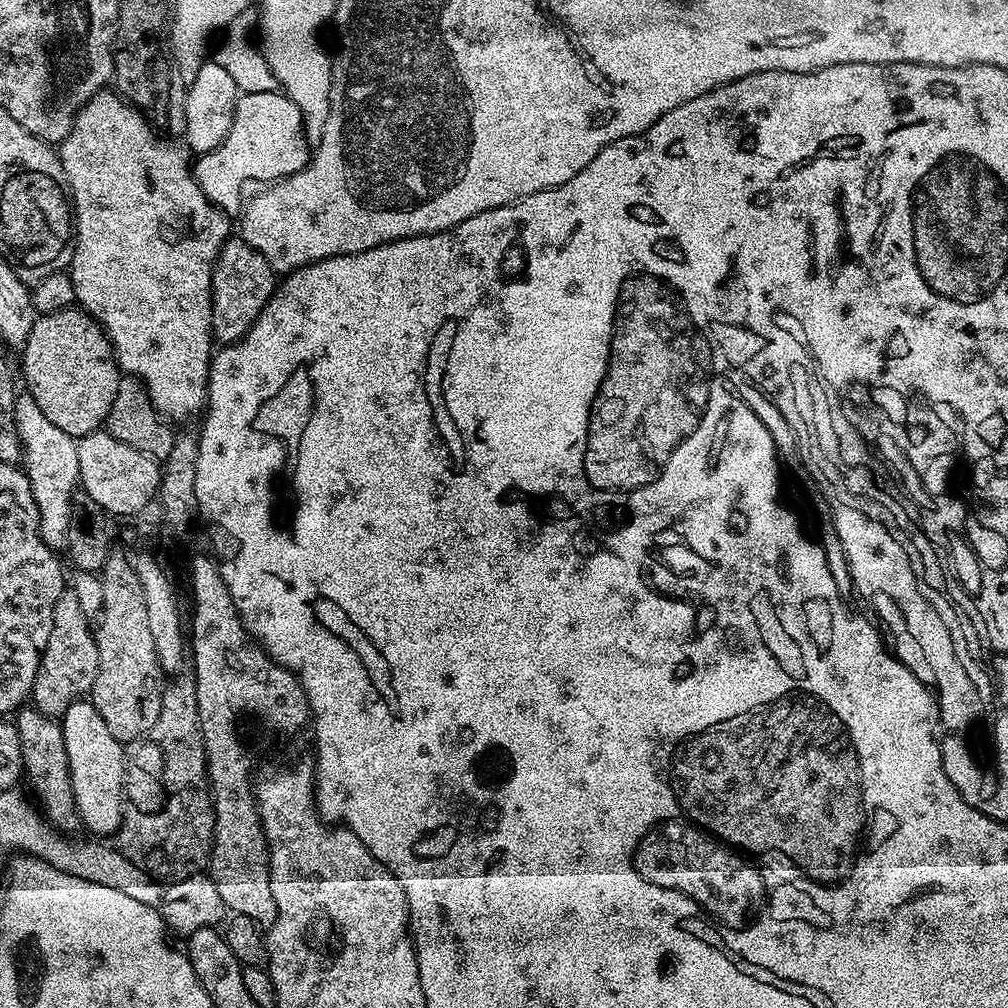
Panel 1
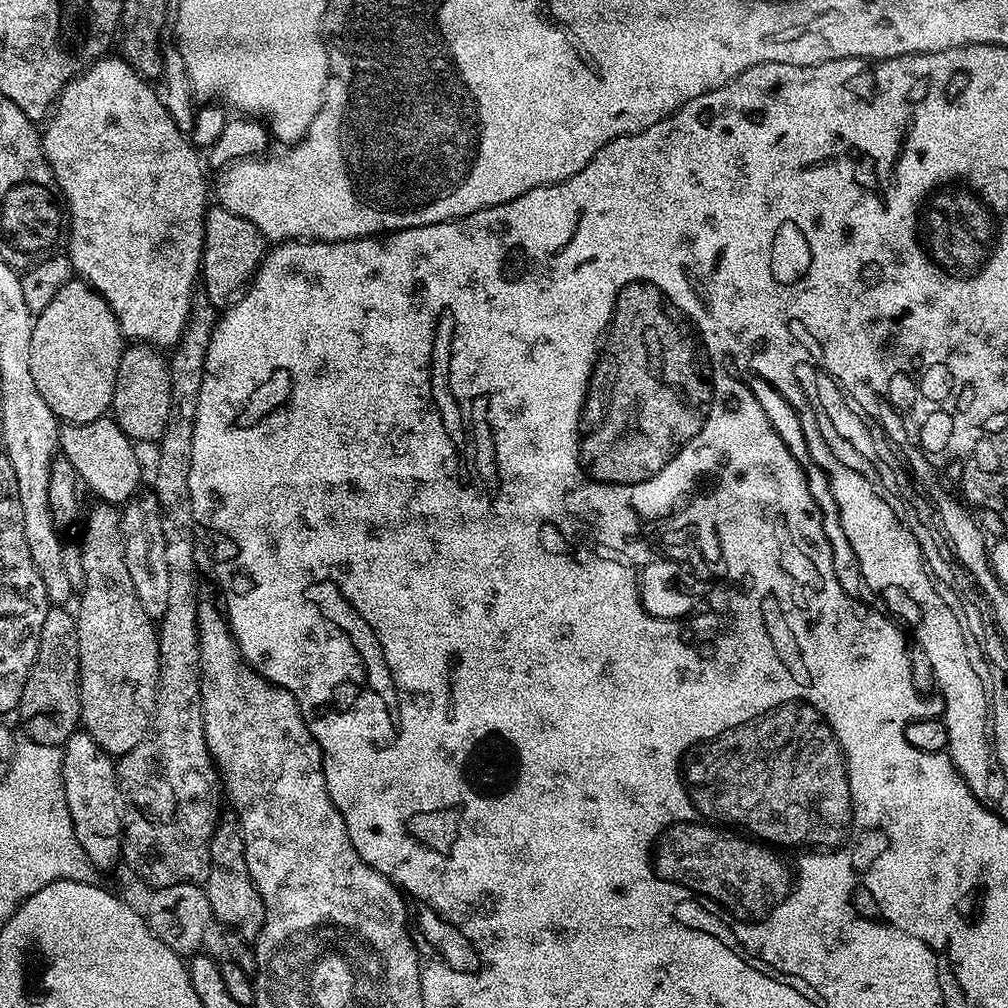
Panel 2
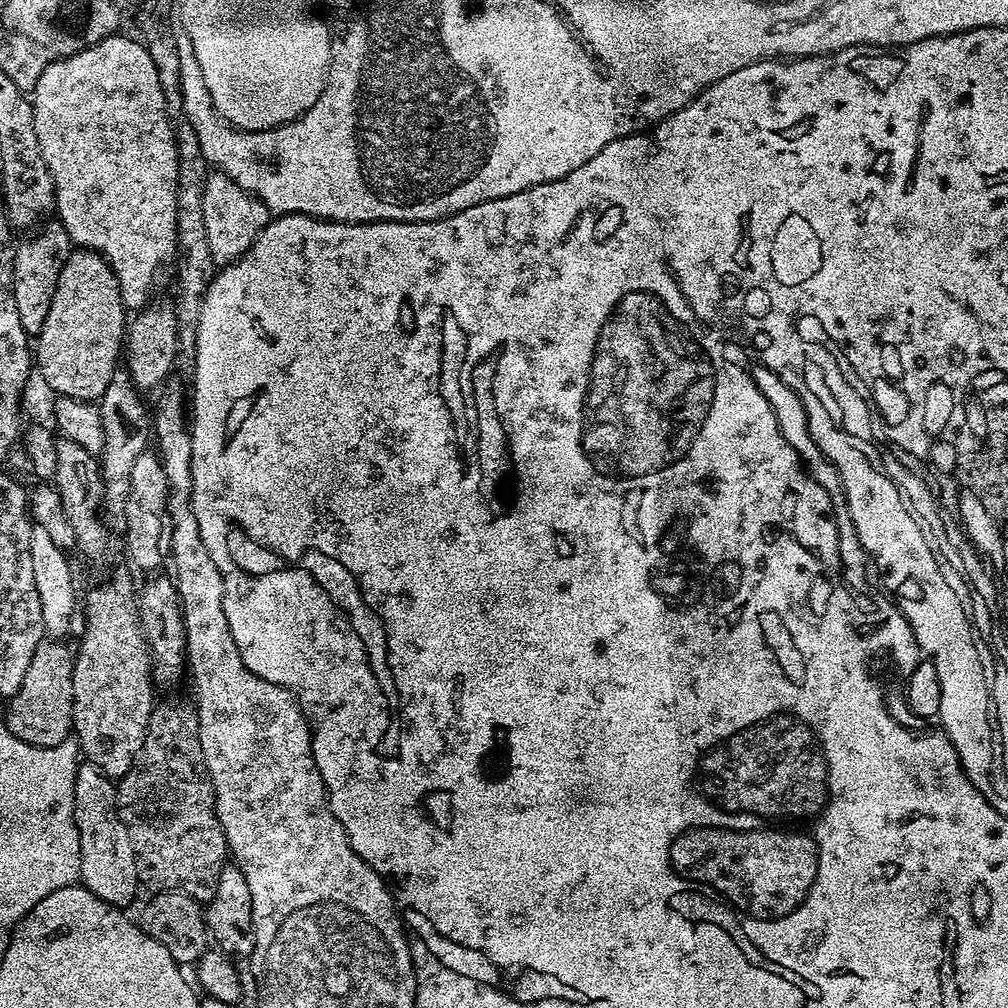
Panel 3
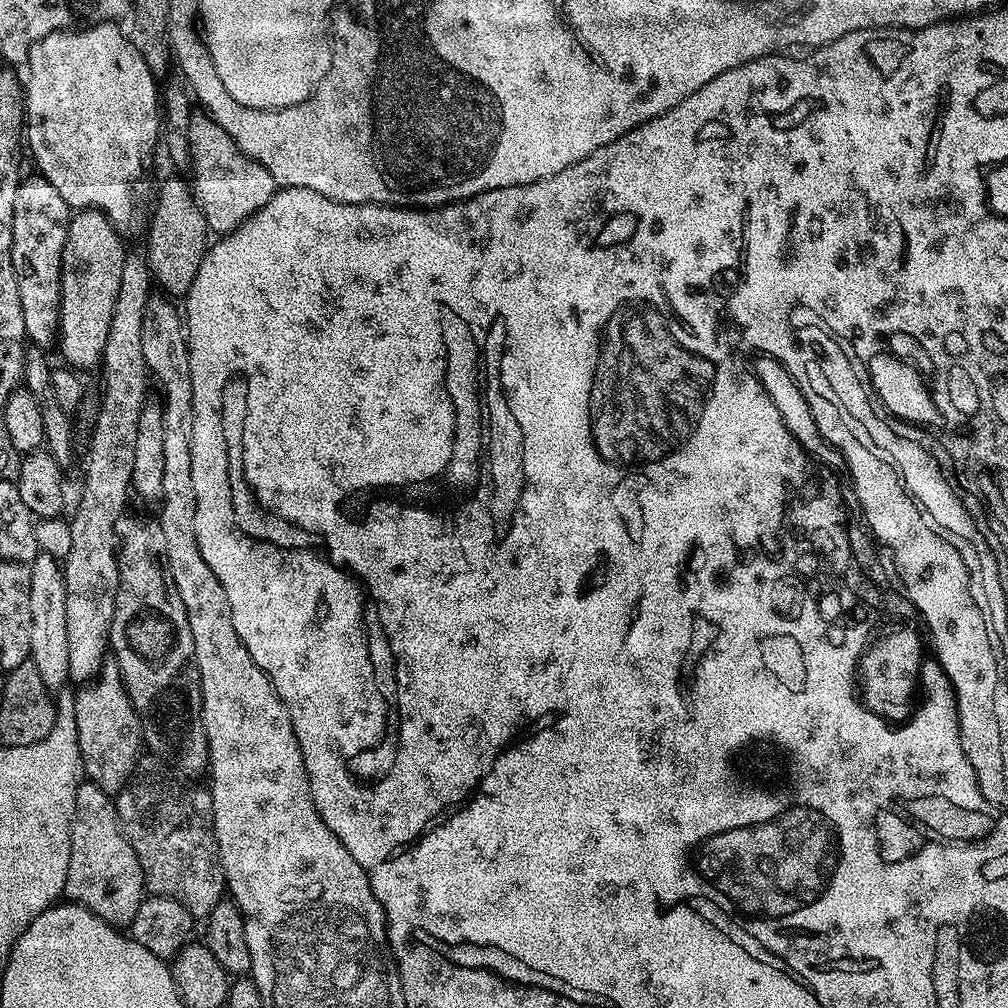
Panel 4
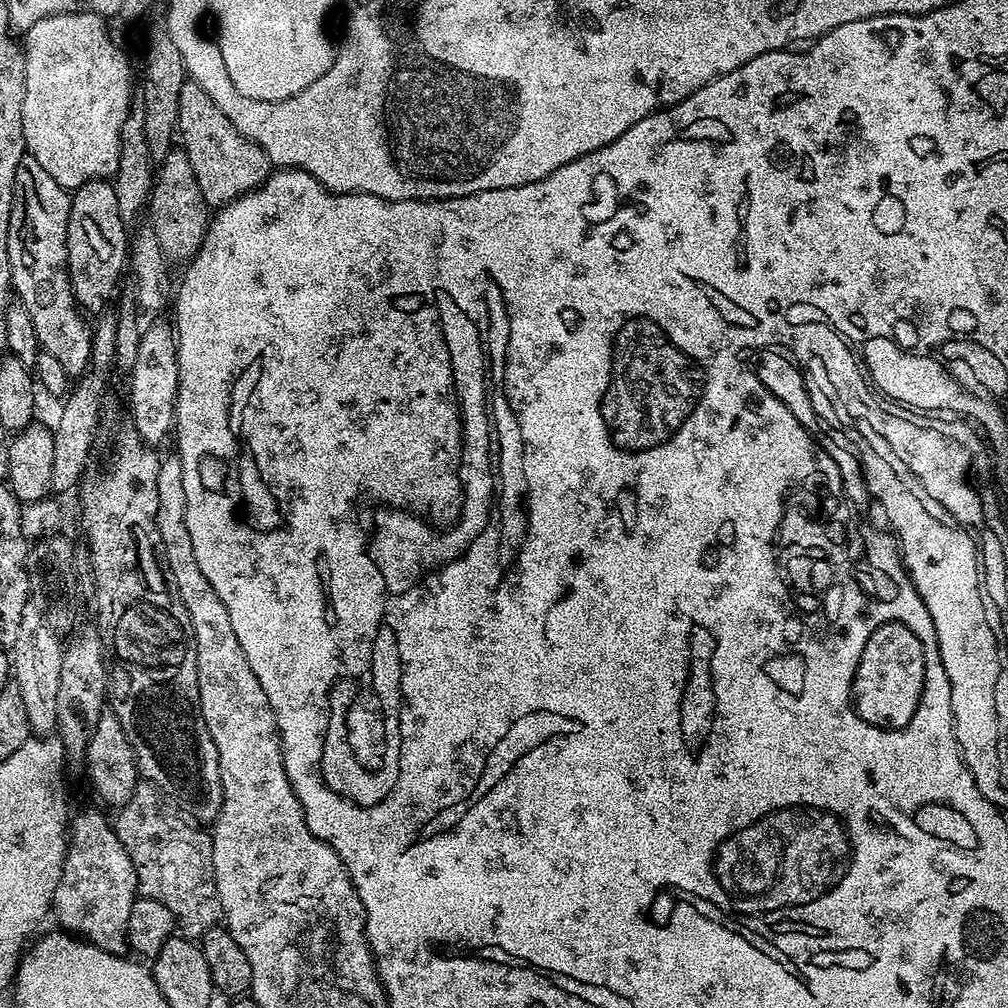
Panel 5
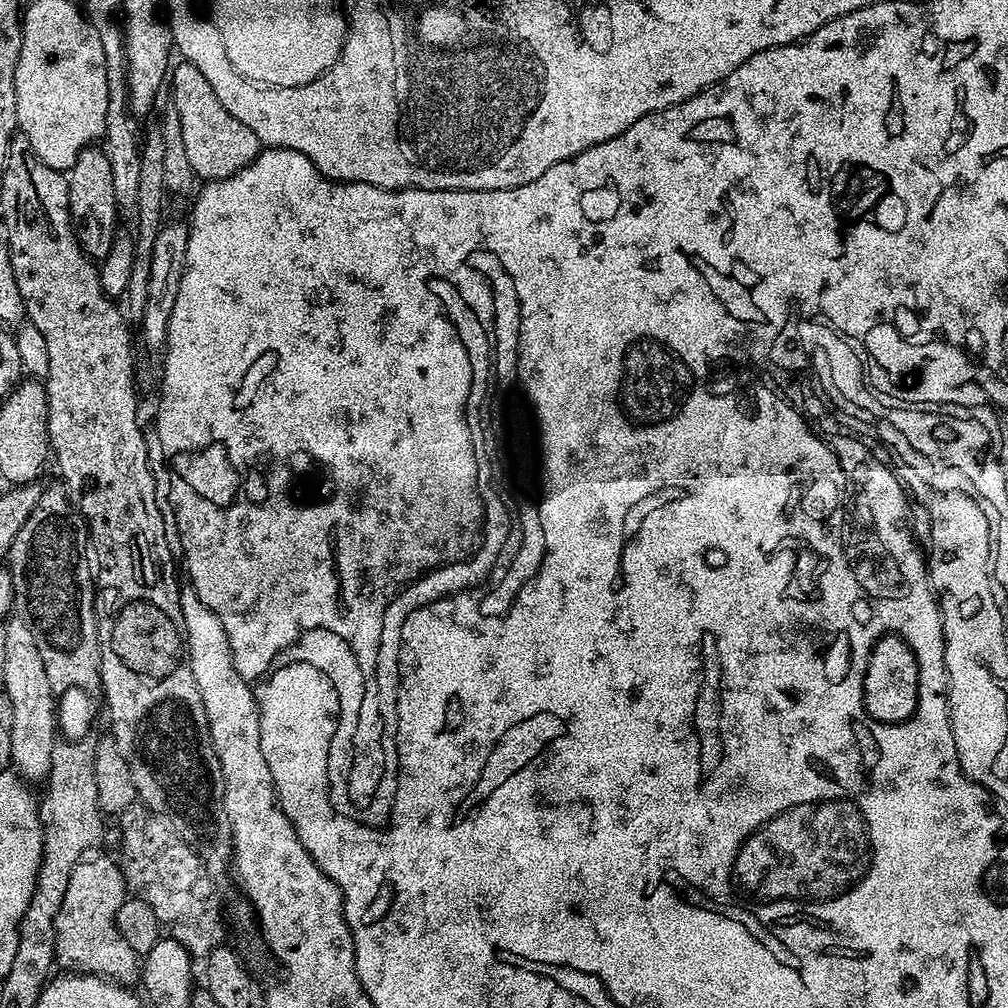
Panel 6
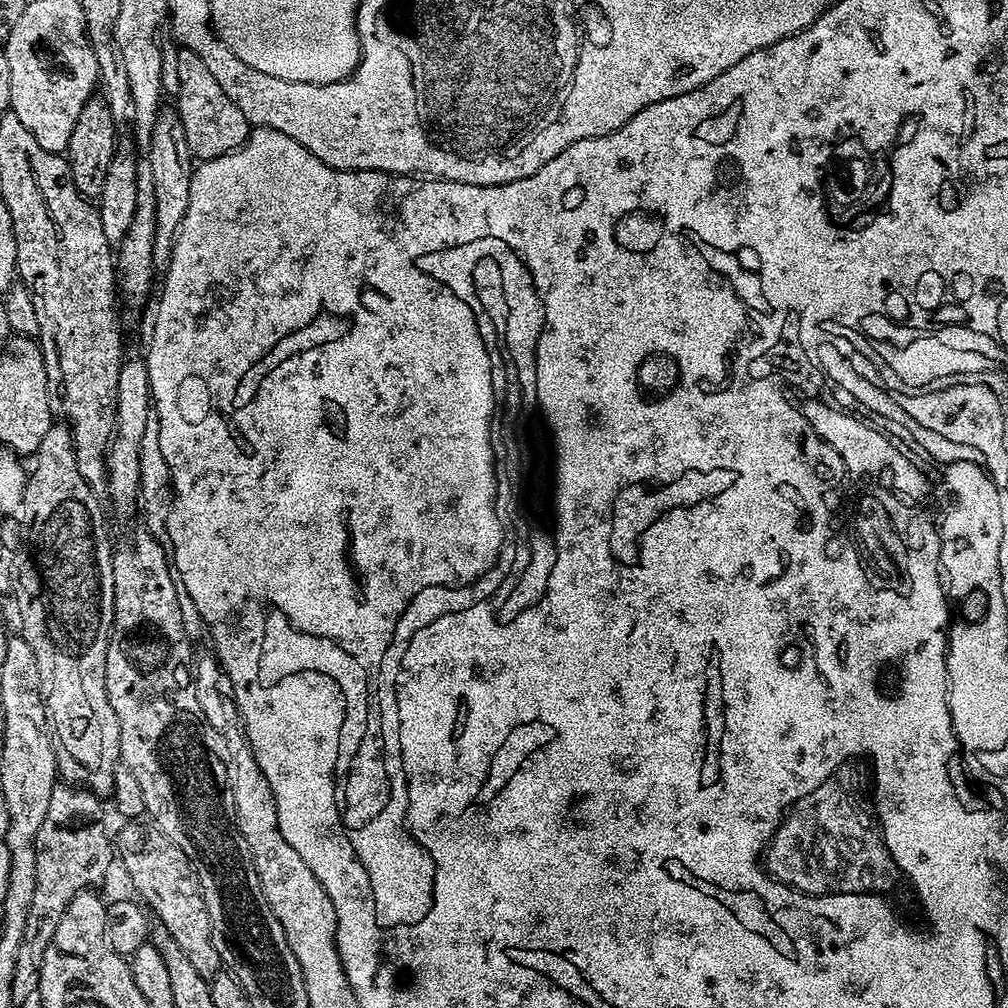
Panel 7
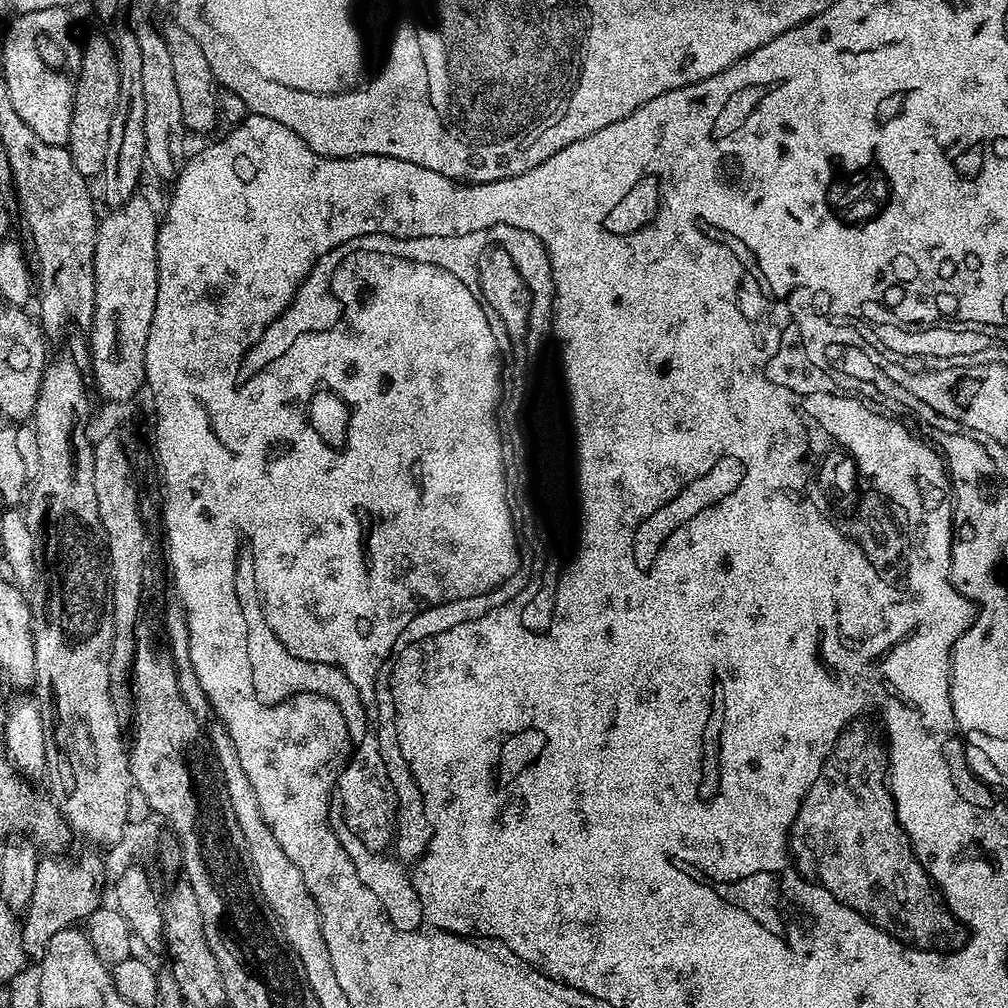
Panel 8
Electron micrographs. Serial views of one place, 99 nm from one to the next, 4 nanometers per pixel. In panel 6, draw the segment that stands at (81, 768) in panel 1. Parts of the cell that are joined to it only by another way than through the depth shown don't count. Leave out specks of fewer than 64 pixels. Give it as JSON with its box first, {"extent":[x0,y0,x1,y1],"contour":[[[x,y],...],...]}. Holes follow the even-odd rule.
{"extent":[56,856,142,986],"contour":[[[95,856],[81,860],[74,874],[70,876],[66,898],[62,900],[62,906],[56,915],[56,964],[72,974],[103,976],[104,979],[111,980],[114,984],[136,986],[142,980],[142,957],[134,950],[130,950],[126,938],[122,938],[116,925],[118,910],[126,899],[124,869],[108,856]]]}

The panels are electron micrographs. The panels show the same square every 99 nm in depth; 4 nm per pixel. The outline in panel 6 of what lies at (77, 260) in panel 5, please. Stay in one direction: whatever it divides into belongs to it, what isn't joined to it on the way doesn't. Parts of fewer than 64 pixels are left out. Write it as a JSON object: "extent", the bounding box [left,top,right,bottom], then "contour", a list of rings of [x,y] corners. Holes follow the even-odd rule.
{"extent":[66,146,118,261],"contour":[[[89,146],[78,154],[74,166],[66,173],[68,181],[68,212],[72,216],[72,226],[76,229],[76,239],[84,249],[85,256],[93,261],[104,261],[110,253],[113,237],[118,231],[118,211],[114,198],[114,175],[110,168],[110,161],[100,146]]]}

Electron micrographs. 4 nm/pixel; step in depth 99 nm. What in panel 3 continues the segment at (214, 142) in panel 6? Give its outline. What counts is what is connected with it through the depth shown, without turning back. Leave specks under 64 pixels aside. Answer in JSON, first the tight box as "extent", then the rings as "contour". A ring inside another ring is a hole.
{"extent":[202,171,270,266],"contour":[[[213,171],[204,184],[202,218],[206,218],[206,242],[210,242],[212,259],[223,266],[250,250],[254,238],[268,225],[270,213],[255,192],[239,188],[225,172]]]}

